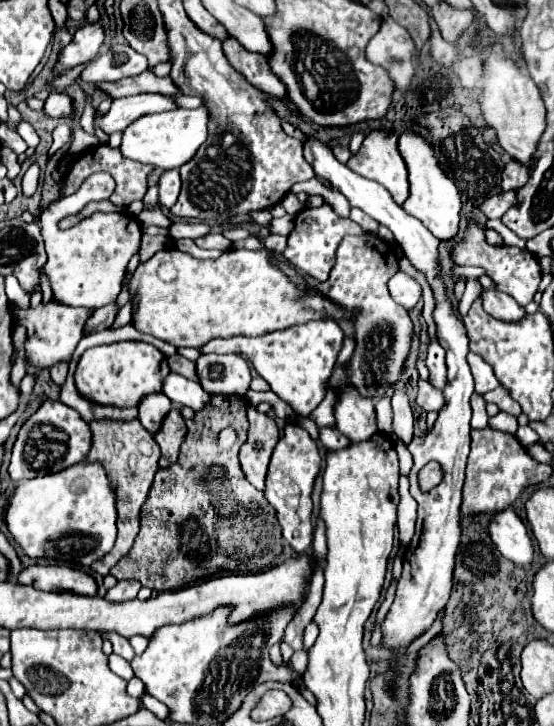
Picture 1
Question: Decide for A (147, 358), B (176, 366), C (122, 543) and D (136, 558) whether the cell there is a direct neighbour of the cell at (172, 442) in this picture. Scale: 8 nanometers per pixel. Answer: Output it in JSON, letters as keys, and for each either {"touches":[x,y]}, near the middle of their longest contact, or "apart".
{"A":"apart","B":"apart","C":{"touches":[158,448]},"D":{"touches":[179,447]}}

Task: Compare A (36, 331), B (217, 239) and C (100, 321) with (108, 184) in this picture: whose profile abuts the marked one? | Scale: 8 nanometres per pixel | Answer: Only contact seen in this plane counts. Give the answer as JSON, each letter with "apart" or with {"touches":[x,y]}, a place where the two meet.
{"A":{"touches":[70,305]},"B":"apart","C":{"touches":[104,305]}}

